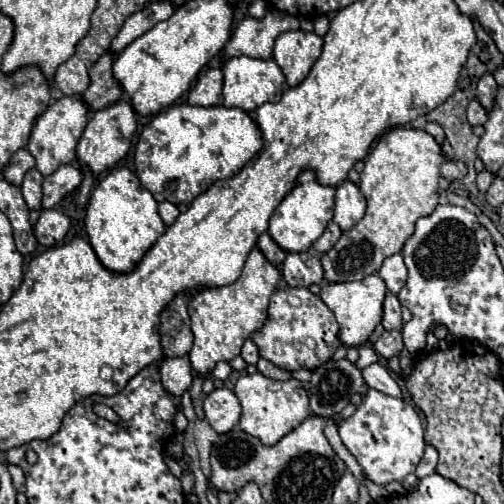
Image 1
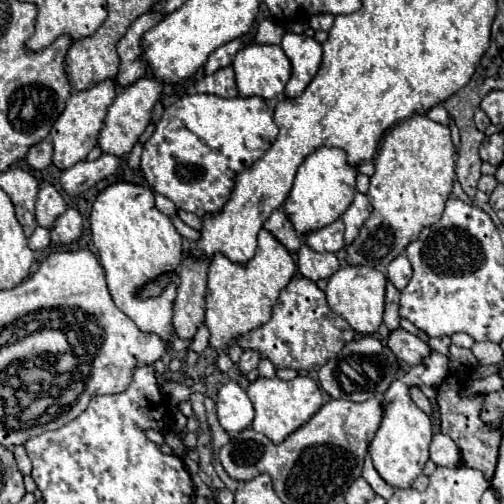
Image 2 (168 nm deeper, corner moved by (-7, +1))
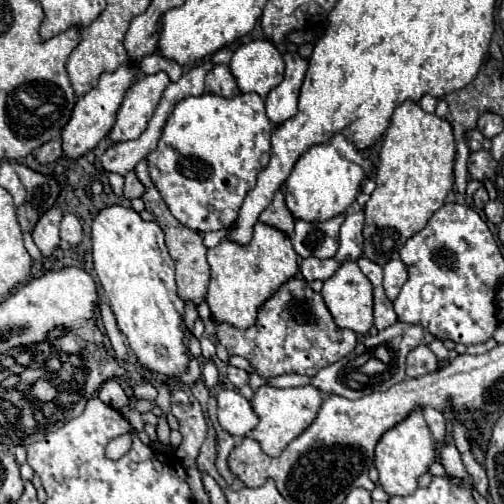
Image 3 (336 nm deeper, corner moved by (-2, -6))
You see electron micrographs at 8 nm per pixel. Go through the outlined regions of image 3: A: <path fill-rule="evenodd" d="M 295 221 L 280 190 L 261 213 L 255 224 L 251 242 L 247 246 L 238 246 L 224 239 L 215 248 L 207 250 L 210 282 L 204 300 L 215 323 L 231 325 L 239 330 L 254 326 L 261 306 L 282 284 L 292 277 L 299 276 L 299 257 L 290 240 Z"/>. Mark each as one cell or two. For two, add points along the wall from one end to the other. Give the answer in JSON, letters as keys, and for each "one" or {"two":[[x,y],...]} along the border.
{"A":{"two":[[258,222],[260,221],[268,226],[275,227],[289,237]]}}

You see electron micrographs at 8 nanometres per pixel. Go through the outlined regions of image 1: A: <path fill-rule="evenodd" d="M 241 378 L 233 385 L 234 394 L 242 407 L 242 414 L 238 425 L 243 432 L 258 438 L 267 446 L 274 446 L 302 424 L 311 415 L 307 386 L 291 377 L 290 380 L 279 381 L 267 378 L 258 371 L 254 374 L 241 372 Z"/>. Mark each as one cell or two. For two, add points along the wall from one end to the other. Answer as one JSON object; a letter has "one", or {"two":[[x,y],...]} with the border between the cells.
{"A":"one"}

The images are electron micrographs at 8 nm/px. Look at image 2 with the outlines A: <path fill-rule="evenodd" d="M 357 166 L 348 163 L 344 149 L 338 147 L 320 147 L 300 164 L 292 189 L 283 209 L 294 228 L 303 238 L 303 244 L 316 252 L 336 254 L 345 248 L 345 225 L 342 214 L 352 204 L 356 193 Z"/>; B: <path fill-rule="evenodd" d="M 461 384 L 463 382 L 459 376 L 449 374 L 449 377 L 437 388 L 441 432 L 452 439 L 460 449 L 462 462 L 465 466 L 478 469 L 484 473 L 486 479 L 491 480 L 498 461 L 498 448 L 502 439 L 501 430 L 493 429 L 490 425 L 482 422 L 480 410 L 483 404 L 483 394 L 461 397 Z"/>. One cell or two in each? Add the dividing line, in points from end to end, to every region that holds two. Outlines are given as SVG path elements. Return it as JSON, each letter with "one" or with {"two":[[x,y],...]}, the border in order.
{"A":{"two":[[340,218],[320,228],[309,230],[303,236]]},"B":"one"}

